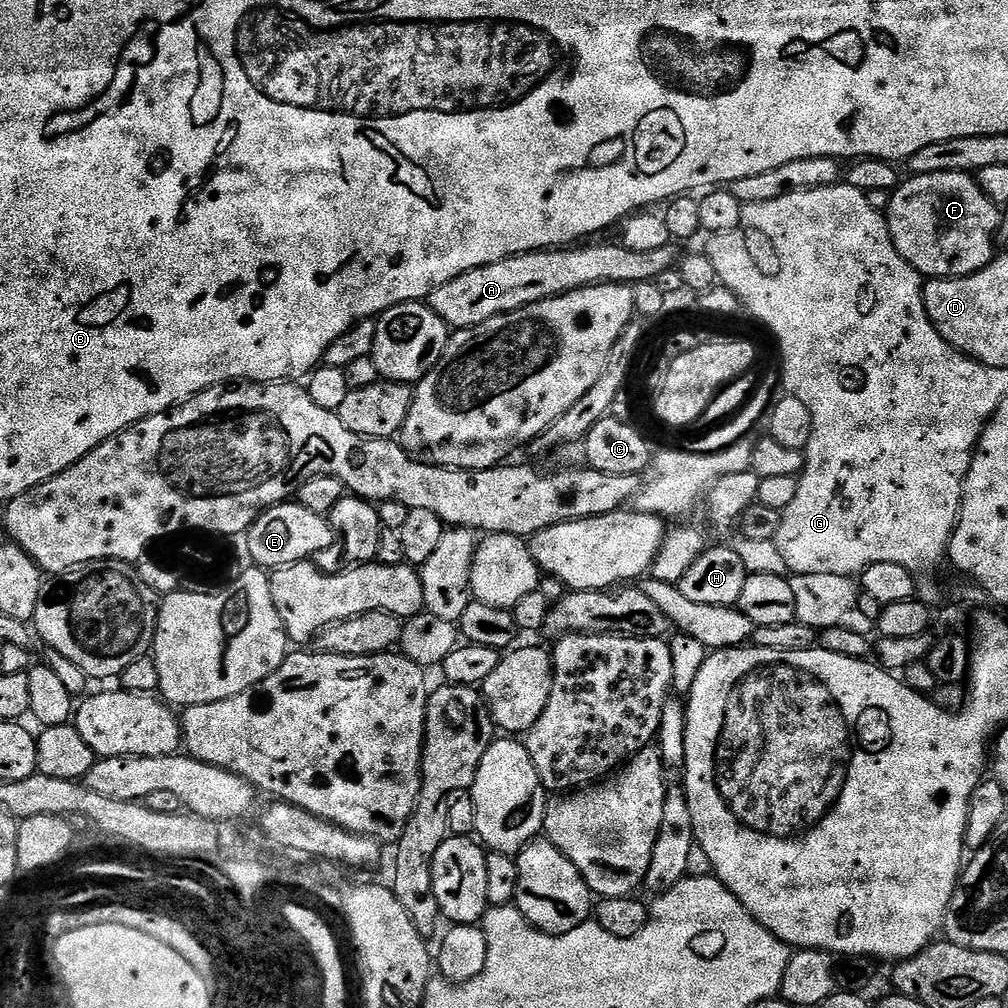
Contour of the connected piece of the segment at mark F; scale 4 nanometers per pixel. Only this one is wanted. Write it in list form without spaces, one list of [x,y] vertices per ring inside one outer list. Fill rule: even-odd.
[[[939,172],[938,174],[909,175],[892,193],[886,213],[890,238],[902,258],[924,278],[951,278],[969,276],[982,270],[994,258],[992,243],[1000,228],[1001,209],[982,190],[979,179],[966,172]]]

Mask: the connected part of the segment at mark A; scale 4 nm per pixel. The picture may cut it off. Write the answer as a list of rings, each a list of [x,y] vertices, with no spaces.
[[[673,242],[661,246],[659,250],[630,250],[623,243],[616,244],[592,244],[589,248],[584,246],[572,246],[567,250],[541,250],[539,252],[524,252],[520,256],[511,256],[502,262],[494,262],[490,266],[478,266],[474,270],[466,270],[458,274],[458,278],[450,278],[450,282],[442,282],[438,290],[428,295],[426,301],[428,307],[442,318],[442,322],[448,324],[449,329],[459,330],[462,328],[473,328],[498,314],[513,312],[519,308],[530,306],[534,302],[542,302],[551,296],[561,296],[567,292],[573,292],[579,288],[589,288],[591,284],[627,284],[635,286],[655,280],[658,274],[677,267],[682,259],[681,245]]]

